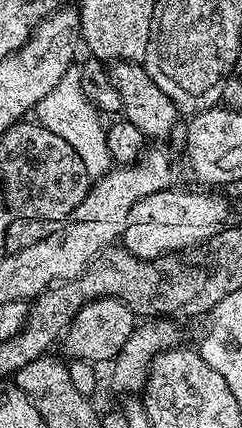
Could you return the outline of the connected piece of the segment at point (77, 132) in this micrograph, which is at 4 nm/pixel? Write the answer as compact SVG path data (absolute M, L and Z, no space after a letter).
M72 67L65 71L61 83L57 83L57 87L53 87L53 91L49 91L49 95L45 95L45 99L35 105L33 117L38 124L53 131L53 135L61 135L61 139L65 139L69 147L77 151L81 163L85 163L85 171L92 179L104 177L113 167L104 118L95 105L85 99L85 91L81 91L78 68Z

